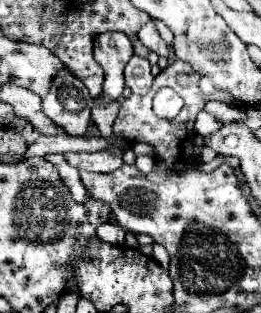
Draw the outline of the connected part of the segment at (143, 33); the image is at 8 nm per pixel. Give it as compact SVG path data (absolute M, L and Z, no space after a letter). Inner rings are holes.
M149 20L147 24L143 24L137 36L139 36L139 40L141 40L149 50L153 50L153 52L157 52L157 54L161 54L161 56L165 56L165 54L169 52L169 46L167 46L167 44L163 42L163 38L159 36L153 20Z

